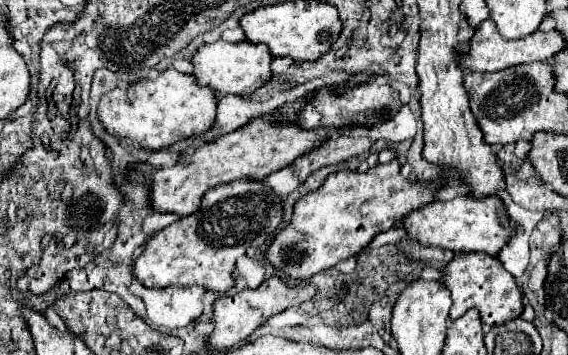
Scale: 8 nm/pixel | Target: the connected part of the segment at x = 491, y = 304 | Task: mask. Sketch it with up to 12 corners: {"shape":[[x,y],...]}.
{"shape":[[455,254],[441,282],[453,320],[519,318],[523,294],[495,256]]}

